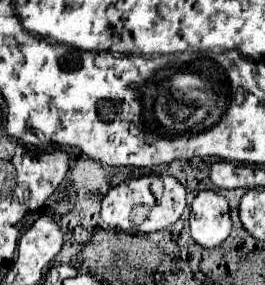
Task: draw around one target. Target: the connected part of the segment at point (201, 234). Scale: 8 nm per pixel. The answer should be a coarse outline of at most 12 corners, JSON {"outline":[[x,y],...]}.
{"outline":[[216,191],[192,201],[190,233],[206,251],[232,229],[228,201]]}

